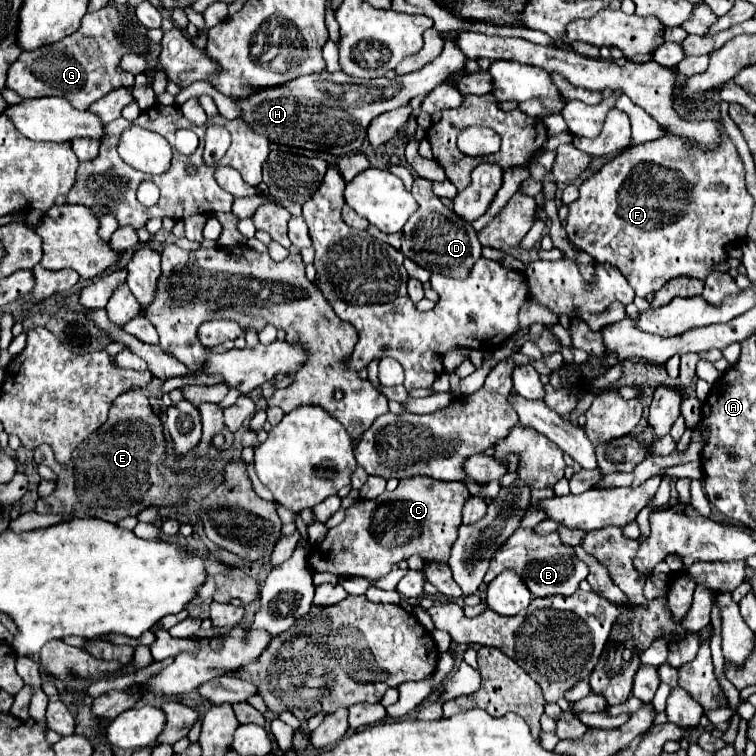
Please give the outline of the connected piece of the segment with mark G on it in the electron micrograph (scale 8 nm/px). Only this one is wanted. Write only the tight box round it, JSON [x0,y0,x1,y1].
[8,4,150,110]

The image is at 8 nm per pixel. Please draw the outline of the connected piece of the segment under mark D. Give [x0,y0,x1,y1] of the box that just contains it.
[368,178,482,278]

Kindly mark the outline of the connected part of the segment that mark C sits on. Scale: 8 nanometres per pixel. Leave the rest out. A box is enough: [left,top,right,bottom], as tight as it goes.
[308,476,468,580]

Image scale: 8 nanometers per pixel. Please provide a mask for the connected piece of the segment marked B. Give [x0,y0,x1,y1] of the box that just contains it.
[484,528,588,598]

